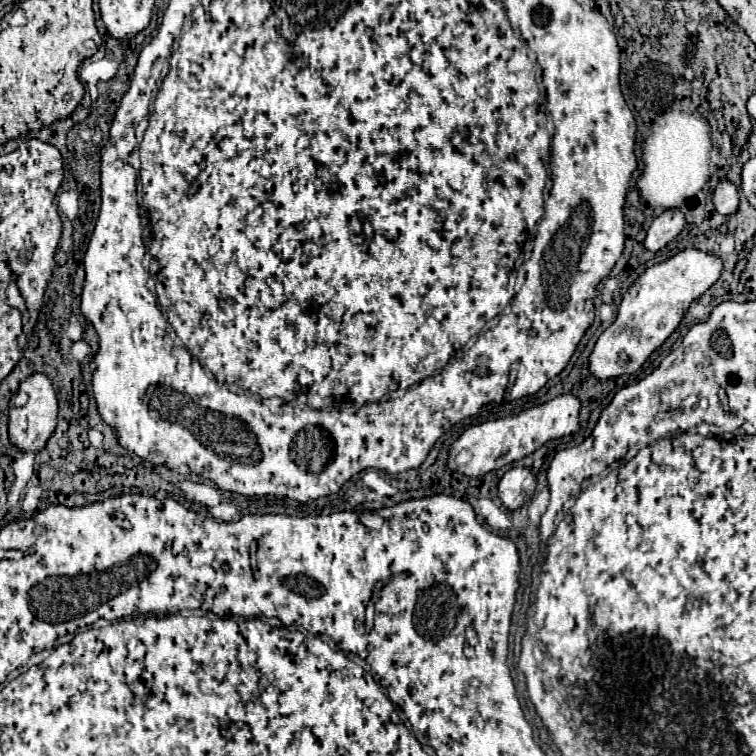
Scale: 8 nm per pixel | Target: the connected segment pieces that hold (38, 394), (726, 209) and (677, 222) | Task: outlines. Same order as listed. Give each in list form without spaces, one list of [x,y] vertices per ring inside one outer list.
[[[32,374],[20,384],[20,390],[28,394],[28,402],[22,408],[10,408],[10,422],[8,422],[8,438],[20,452],[40,452],[48,438],[56,428],[58,416],[58,400],[52,388],[52,382],[44,374]]]
[[[720,180],[716,190],[714,190],[714,206],[716,206],[716,212],[728,216],[728,214],[734,214],[738,210],[738,190],[732,182],[728,180]]]
[[[664,210],[660,216],[652,220],[644,238],[644,248],[650,252],[658,252],[682,232],[684,224],[686,222],[682,210]]]

